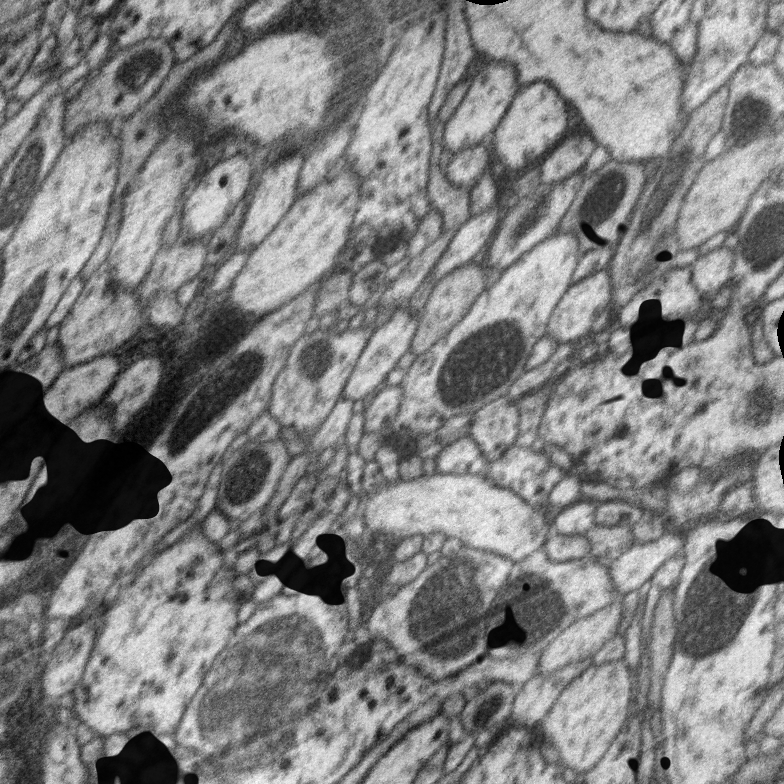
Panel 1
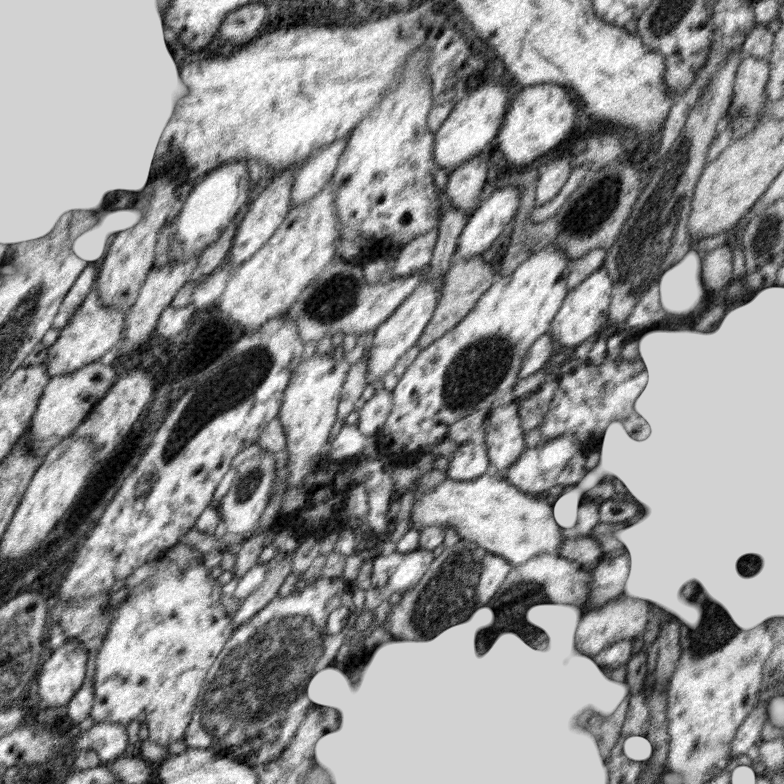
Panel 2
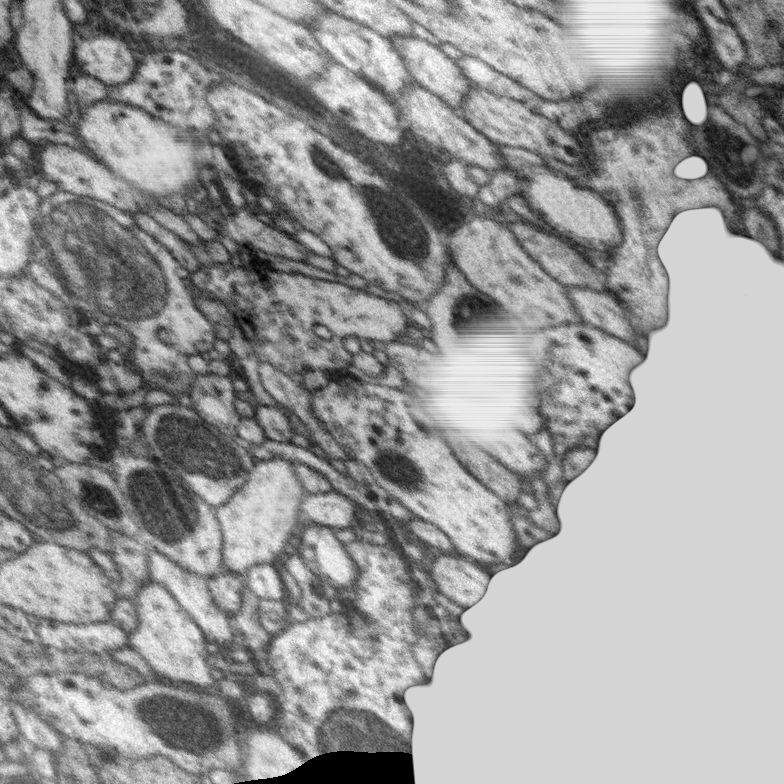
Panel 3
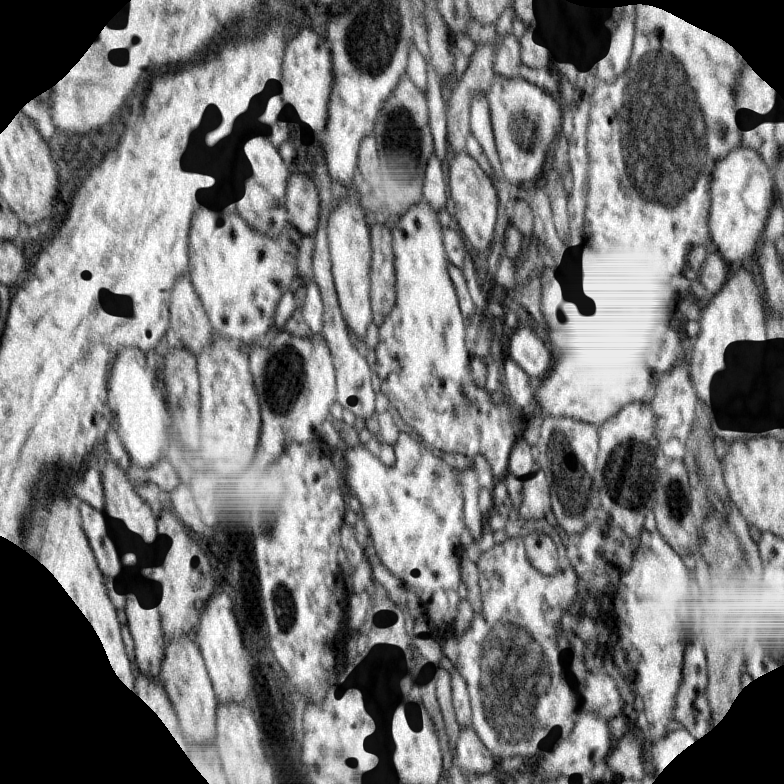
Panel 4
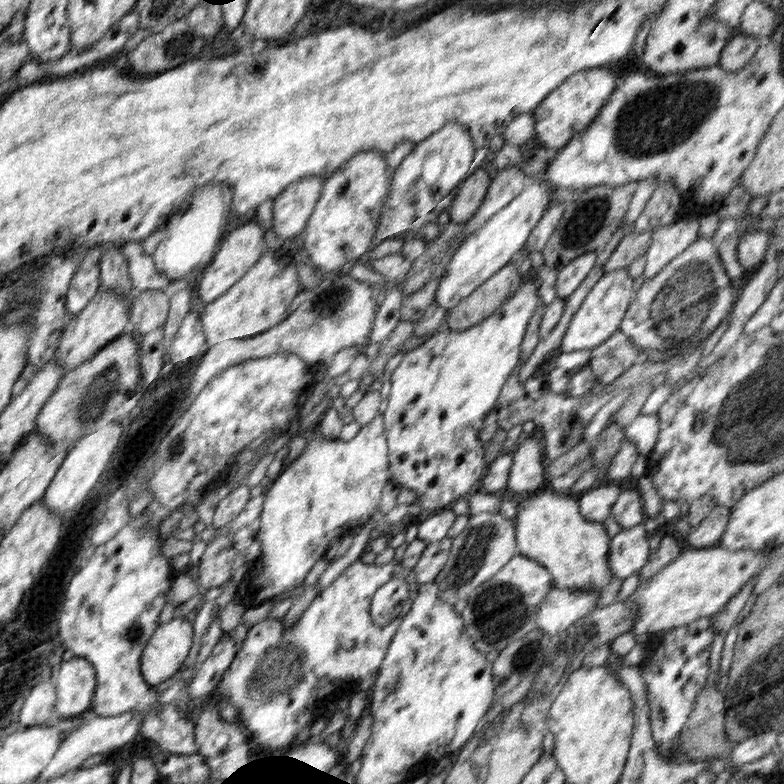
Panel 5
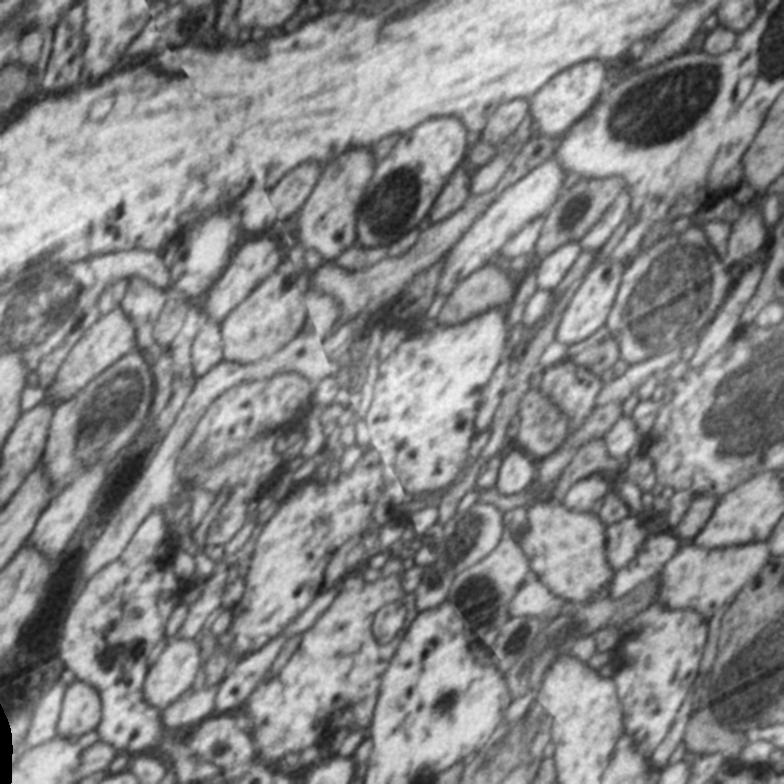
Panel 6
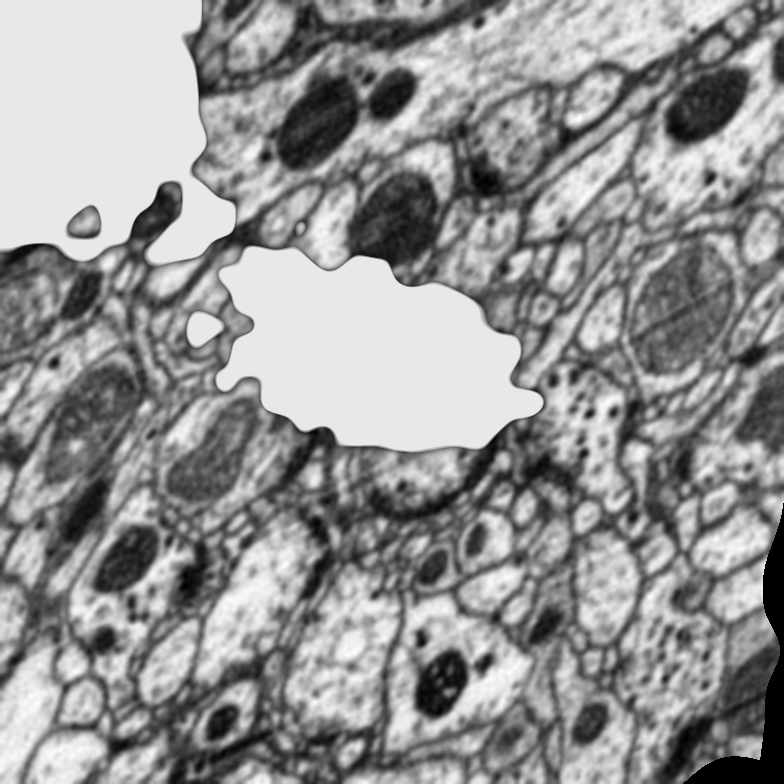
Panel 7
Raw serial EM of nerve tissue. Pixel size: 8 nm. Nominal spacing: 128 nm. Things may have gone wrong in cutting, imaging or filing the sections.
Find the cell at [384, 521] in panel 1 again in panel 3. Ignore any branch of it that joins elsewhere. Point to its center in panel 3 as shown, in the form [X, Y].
[255, 523]

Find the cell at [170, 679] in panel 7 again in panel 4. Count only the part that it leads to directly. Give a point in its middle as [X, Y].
[416, 757]

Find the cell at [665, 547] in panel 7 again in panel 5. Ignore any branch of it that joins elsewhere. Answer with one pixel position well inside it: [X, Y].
[631, 547]

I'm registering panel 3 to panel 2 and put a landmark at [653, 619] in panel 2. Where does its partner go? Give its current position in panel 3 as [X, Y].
[162, 651]

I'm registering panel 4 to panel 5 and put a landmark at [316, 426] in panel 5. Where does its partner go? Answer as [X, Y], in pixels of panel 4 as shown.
[363, 480]

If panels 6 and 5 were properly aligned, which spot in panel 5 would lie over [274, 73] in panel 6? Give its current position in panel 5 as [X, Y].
[274, 92]

